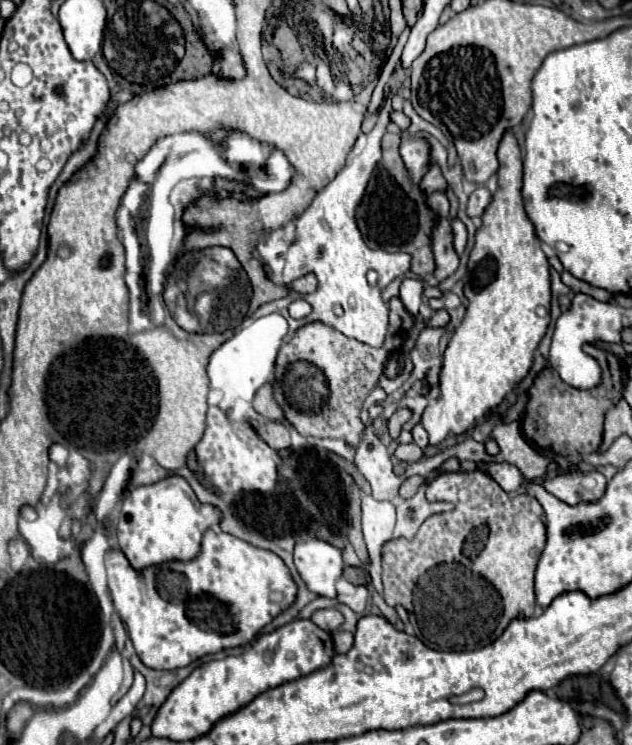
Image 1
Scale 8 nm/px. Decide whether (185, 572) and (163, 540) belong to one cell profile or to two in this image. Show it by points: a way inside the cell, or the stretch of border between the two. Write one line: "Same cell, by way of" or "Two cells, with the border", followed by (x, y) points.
Two cells, with the border (136, 570), (138, 573), (142, 573), (148, 567), (161, 565), (165, 562), (175, 560), (183, 562), (193, 561), (193, 558), (200, 554), (206, 532)

